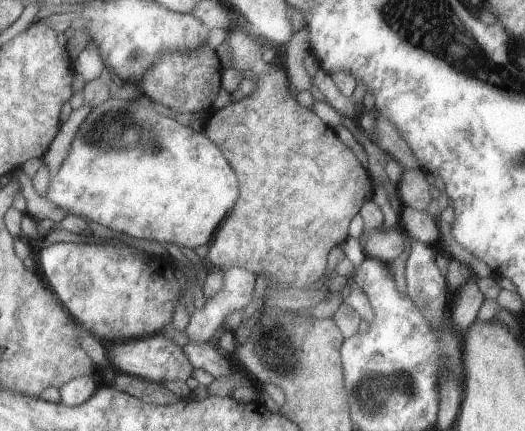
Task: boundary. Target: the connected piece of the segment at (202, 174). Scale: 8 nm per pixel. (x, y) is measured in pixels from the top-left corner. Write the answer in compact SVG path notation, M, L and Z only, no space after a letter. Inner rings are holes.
M110 97L106 103L93 107L82 121L68 157L50 178L46 199L68 214L80 215L128 237L174 243L190 249L212 243L217 229L238 199L236 172L222 150L204 132L198 133L176 119L160 115L145 99L139 104ZM122 105L136 123L142 123L140 141L132 149L122 149Z

